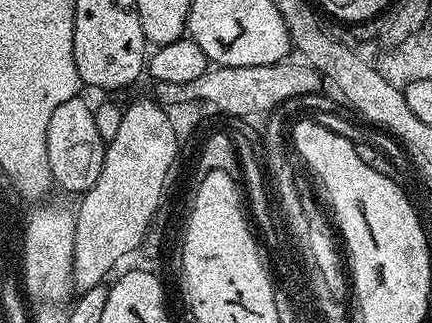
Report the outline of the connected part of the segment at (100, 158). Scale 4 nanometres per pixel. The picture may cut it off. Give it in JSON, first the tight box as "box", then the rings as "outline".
{"box":[47,96,107,193],"outline":[[[82,96],[61,103],[61,107],[53,111],[47,128],[47,158],[51,179],[56,186],[60,185],[67,193],[87,193],[93,183],[101,179],[106,154],[107,142],[103,141],[101,131],[97,129],[95,110],[82,101]]]}

